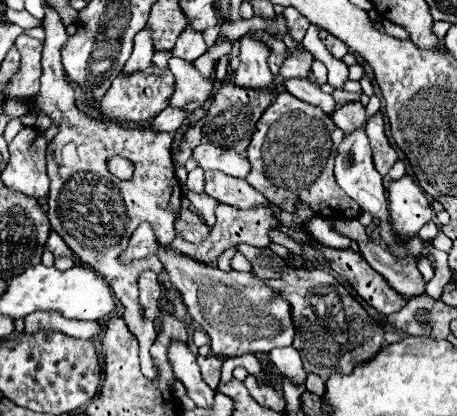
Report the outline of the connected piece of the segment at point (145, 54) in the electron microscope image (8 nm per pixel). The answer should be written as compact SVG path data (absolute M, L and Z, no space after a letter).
M144 28L144 30L140 30L136 34L134 52L128 58L128 62L124 64L122 74L130 76L134 72L146 72L150 68L150 64L152 64L152 54L154 54L154 48L152 48L152 32L148 32Z

